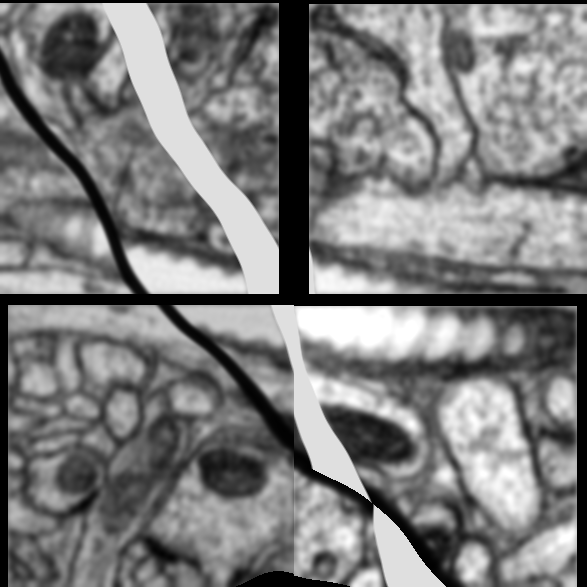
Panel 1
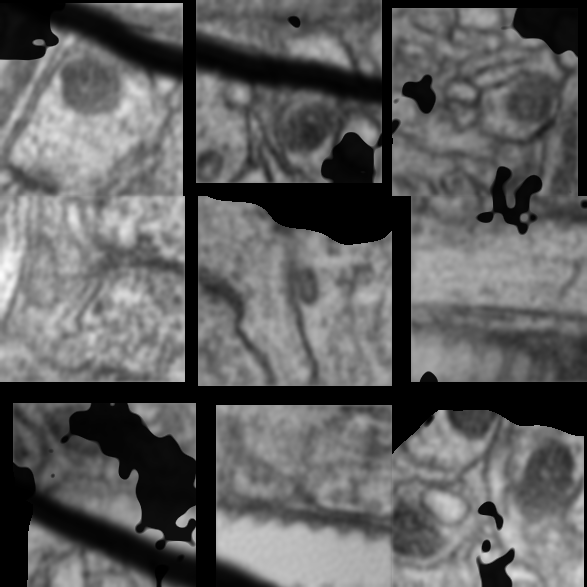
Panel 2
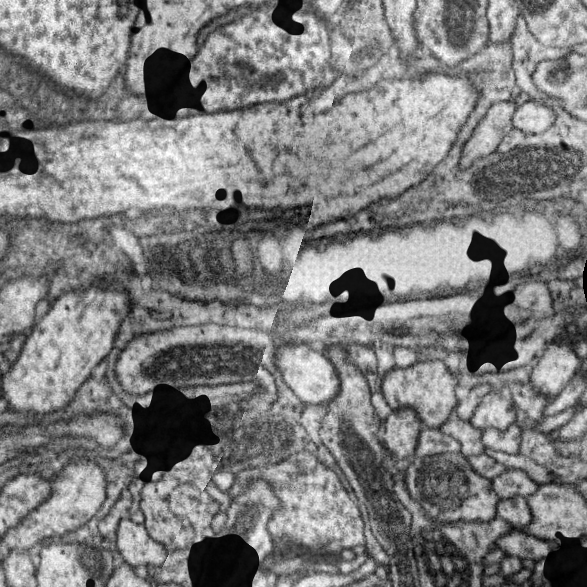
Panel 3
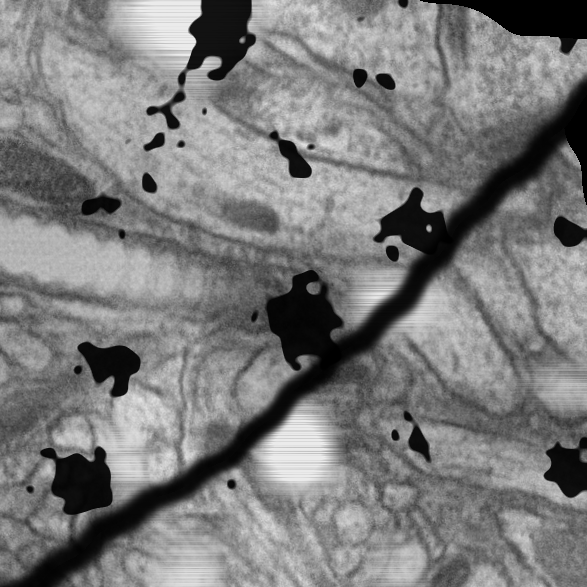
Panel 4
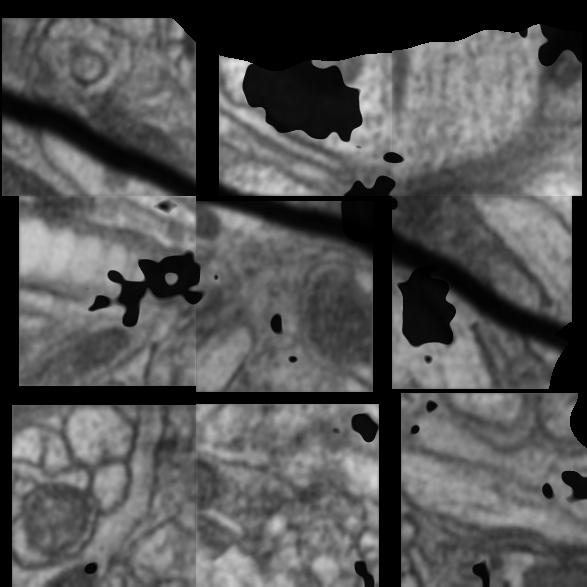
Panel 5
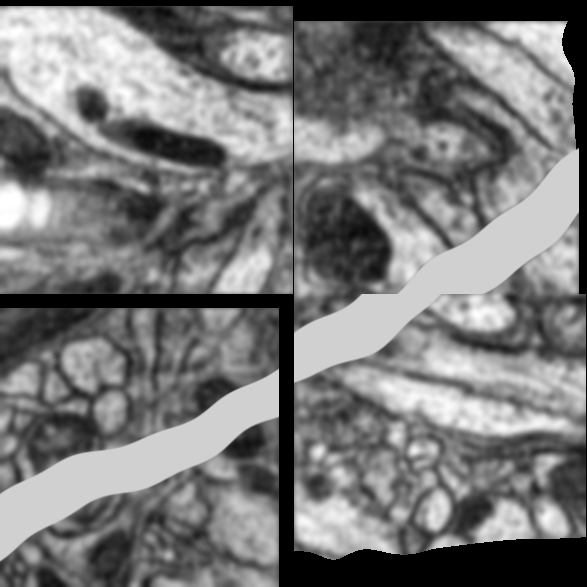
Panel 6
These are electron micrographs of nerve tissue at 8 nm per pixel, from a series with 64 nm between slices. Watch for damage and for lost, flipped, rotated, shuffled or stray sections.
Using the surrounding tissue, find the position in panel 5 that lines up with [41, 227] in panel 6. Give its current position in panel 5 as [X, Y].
[59, 270]

